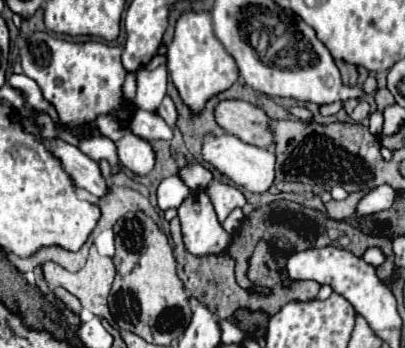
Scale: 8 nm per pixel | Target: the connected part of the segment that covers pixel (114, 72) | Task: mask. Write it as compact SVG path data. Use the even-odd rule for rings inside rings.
M34 32L26 44L20 48L22 70L26 76L34 78L48 102L58 110L60 120L74 132L82 122L94 120L100 114L114 114L122 122L130 122L132 114L122 100L122 82L126 70L120 62L122 48L102 42L68 42L54 38L46 32Z

